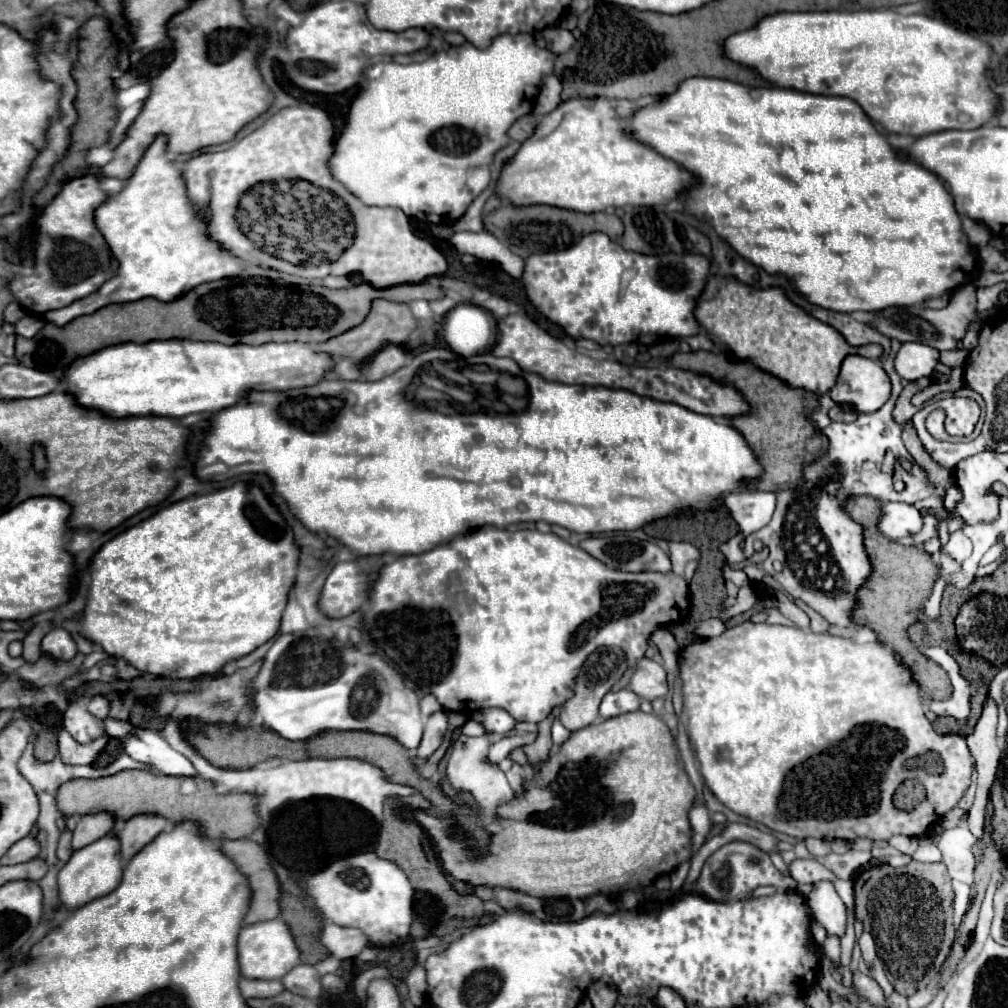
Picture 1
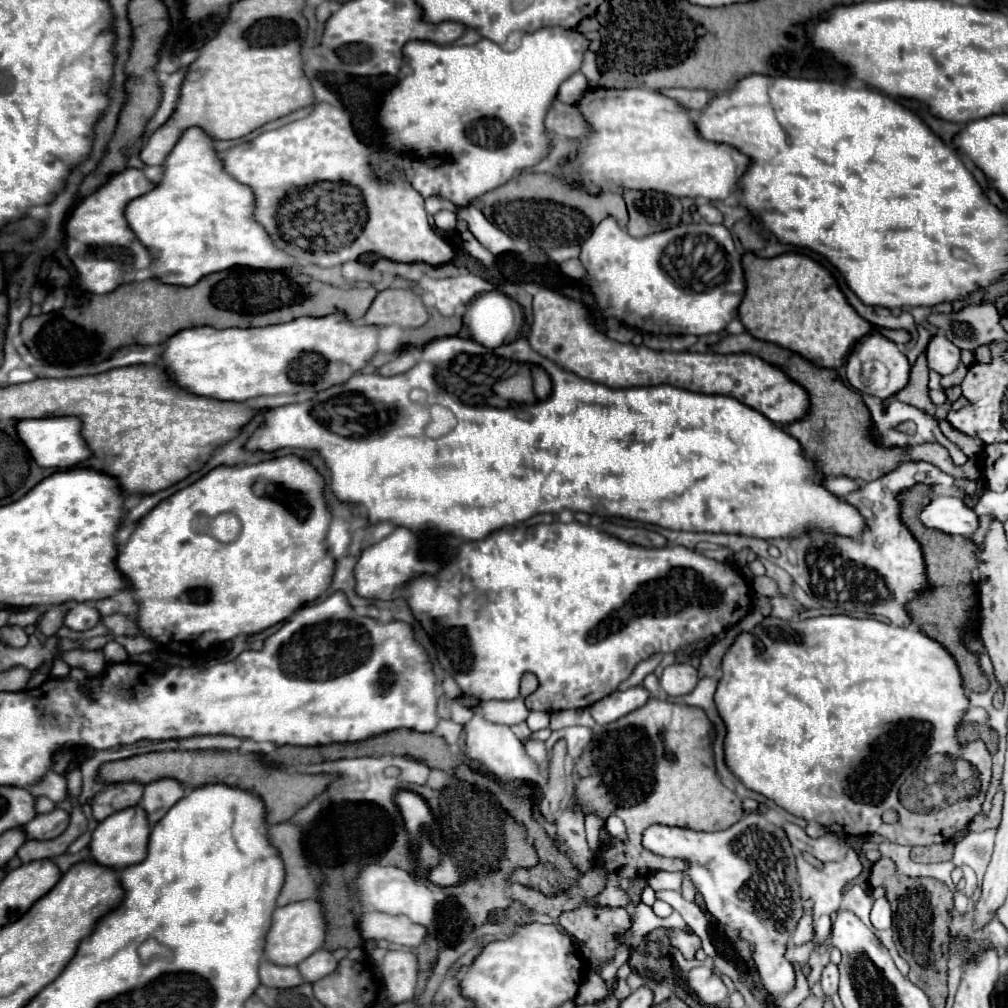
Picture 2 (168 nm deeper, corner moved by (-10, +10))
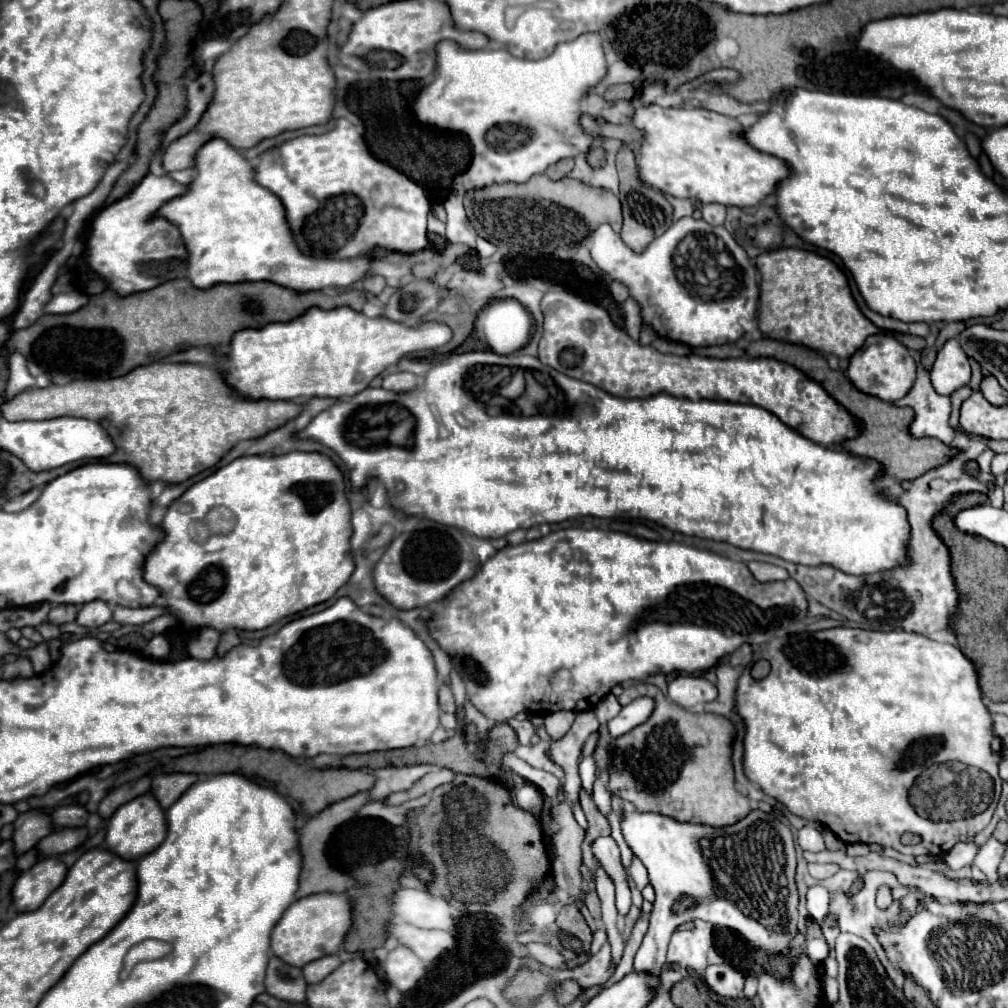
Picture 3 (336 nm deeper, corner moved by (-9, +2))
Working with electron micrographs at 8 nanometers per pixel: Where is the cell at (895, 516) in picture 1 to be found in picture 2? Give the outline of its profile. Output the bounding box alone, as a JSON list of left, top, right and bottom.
[918,496,978,536]

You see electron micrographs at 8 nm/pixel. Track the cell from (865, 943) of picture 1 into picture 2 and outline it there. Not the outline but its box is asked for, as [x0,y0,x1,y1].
[870,898,892,930]

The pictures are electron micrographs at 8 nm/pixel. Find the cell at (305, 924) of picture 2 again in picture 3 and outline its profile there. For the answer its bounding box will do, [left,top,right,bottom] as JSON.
[271,892,351,968]

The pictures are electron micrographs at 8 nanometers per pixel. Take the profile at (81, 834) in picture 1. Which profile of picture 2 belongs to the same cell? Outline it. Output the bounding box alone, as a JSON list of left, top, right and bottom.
[92,782,144,822]

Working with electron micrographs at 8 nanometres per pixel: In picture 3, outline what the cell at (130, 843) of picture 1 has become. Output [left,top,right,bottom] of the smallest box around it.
[151,772,199,810]

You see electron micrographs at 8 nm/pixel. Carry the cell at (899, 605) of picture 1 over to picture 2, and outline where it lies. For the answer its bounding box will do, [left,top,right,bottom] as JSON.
[896,484,988,692]

